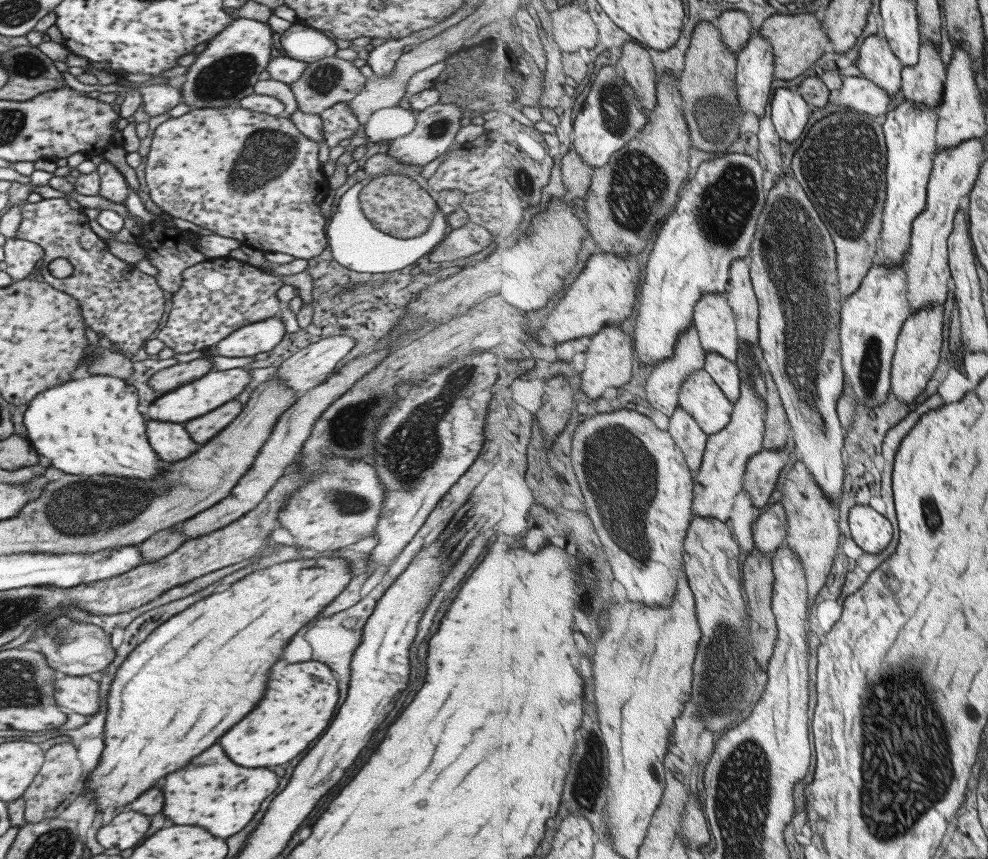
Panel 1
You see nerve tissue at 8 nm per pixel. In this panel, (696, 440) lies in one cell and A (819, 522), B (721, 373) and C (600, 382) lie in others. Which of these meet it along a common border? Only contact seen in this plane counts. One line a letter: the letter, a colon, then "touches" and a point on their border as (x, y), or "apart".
A: apart
B: apart
C: apart

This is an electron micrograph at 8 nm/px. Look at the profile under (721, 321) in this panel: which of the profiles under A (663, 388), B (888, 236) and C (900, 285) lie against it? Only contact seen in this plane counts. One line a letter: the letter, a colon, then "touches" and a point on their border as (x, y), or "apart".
A: touches (700, 338)
B: apart
C: apart

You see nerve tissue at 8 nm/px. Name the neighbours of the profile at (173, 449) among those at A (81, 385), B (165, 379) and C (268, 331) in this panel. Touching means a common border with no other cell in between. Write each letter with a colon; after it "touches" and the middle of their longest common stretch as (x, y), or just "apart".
A: touches (150, 446)
B: apart
C: apart

